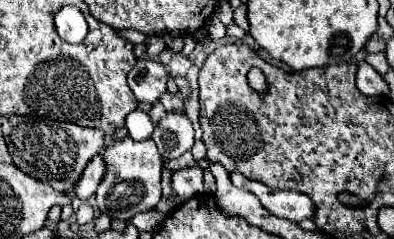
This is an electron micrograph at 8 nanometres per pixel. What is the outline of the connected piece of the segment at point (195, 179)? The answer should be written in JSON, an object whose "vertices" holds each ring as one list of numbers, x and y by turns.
{"vertices":[[195,163,173,173,173,195,179,201,189,201,203,193,203,169]]}

